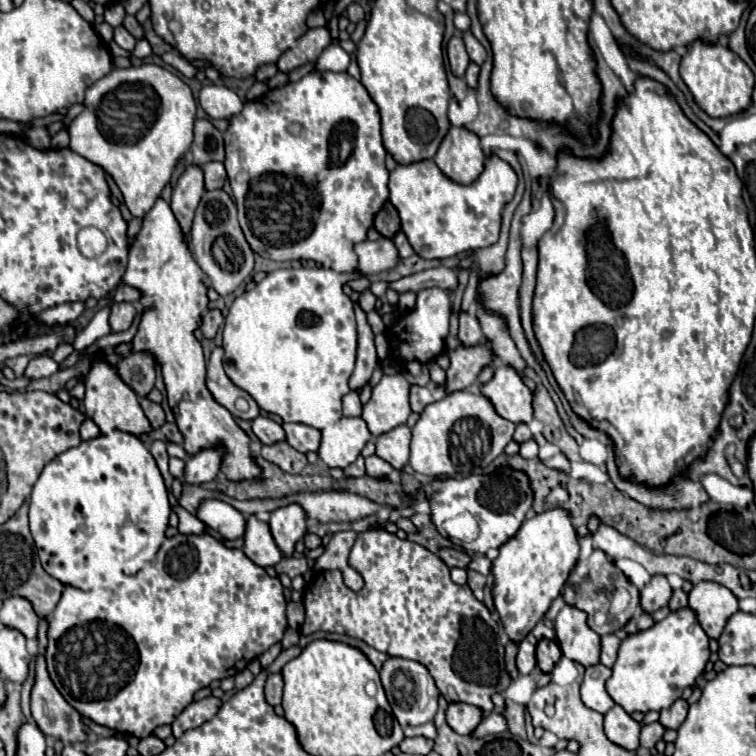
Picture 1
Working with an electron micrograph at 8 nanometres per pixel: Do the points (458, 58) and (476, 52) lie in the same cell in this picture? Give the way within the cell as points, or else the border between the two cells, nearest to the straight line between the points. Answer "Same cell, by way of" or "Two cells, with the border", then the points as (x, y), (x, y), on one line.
Two cells, with the border (462, 35), (466, 46), (466, 51), (468, 52), (468, 57), (470, 58), (471, 62)

